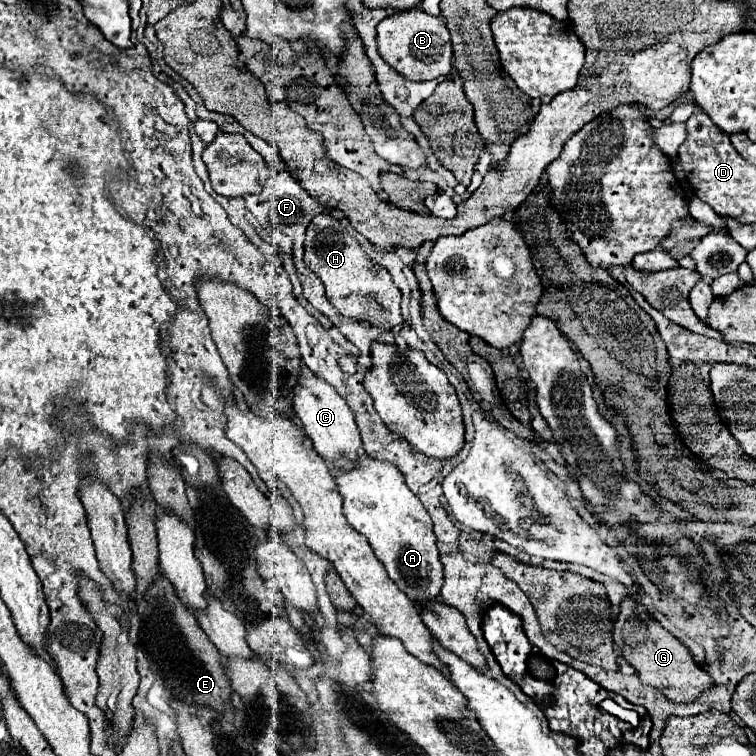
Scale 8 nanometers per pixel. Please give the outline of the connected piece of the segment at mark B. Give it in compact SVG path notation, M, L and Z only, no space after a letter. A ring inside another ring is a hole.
M418 8L410 12L396 12L378 24L378 52L388 66L392 66L398 74L410 78L412 82L428 82L438 76L448 76L452 70L452 44L450 44L450 34L444 24L444 18L430 16Z

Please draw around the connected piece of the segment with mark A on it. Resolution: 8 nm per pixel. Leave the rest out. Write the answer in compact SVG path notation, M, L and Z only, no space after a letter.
M362 454L360 466L356 466L350 472L334 470L332 474L334 474L336 486L344 498L344 514L346 514L350 526L368 538L374 554L384 564L388 576L396 582L396 586L402 592L406 592L414 604L424 606L424 602L436 600L440 596L440 588L442 588L442 580L444 580L444 566L438 558L436 536L432 532L432 520L430 520L428 512L424 510L422 502L408 490L402 472L394 464L378 462L378 460L372 460L370 456Z

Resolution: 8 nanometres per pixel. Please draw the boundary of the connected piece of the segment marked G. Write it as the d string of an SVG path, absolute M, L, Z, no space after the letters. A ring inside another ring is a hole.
M626 596L620 604L620 614L614 624L614 644L618 646L620 654L636 668L642 684L658 688L674 702L692 702L712 684L710 676L692 660L688 648L668 630L664 630L660 622L656 622L632 596Z

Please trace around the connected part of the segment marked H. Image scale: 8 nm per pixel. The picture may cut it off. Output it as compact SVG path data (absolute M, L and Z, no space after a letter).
M318 214L306 230L304 264L322 280L332 306L348 318L366 320L380 328L400 328L400 290L380 264L374 264L360 242L330 214Z

